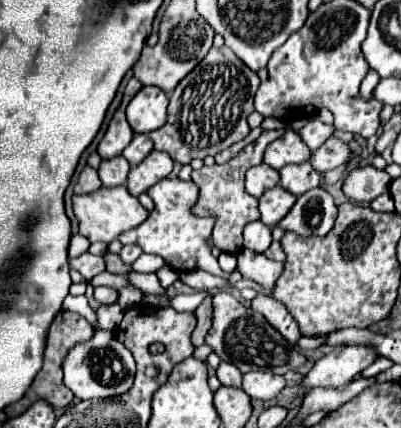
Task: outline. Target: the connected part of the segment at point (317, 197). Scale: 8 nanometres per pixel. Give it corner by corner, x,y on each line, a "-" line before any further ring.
317,187
301,195
277,227
283,231
293,231
301,237
321,237
331,231
335,217
337,205
333,203
333,197
323,187

